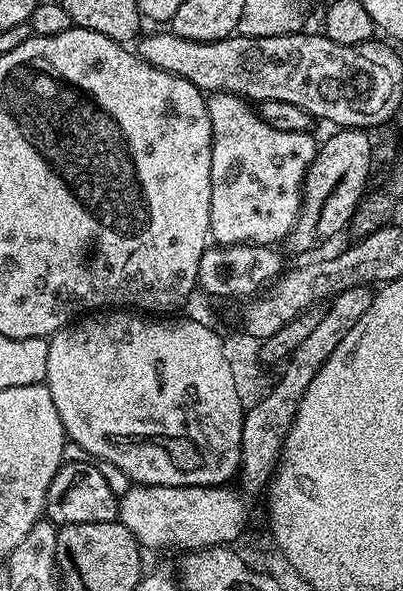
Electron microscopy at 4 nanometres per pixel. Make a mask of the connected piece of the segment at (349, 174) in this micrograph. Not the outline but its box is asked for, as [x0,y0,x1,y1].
[284,128,374,254]

